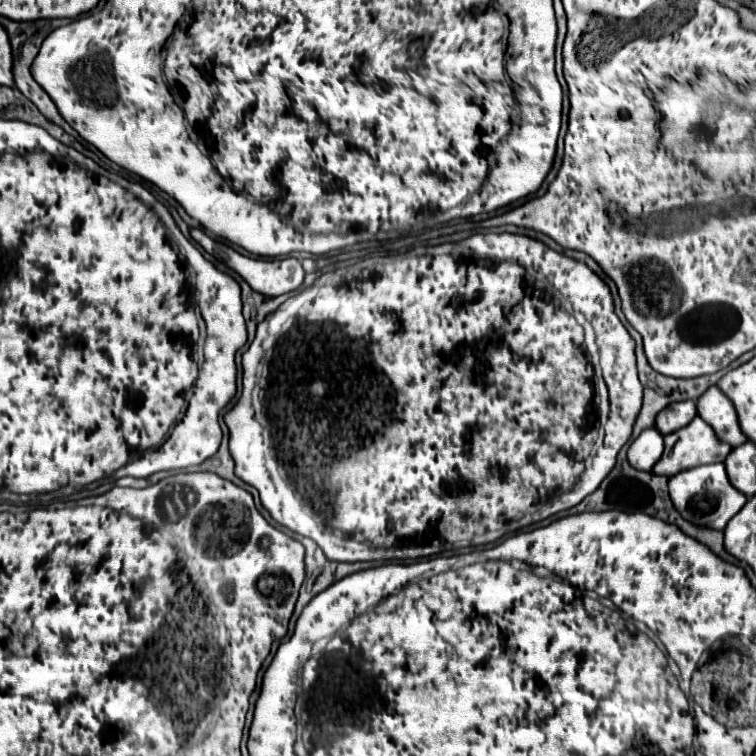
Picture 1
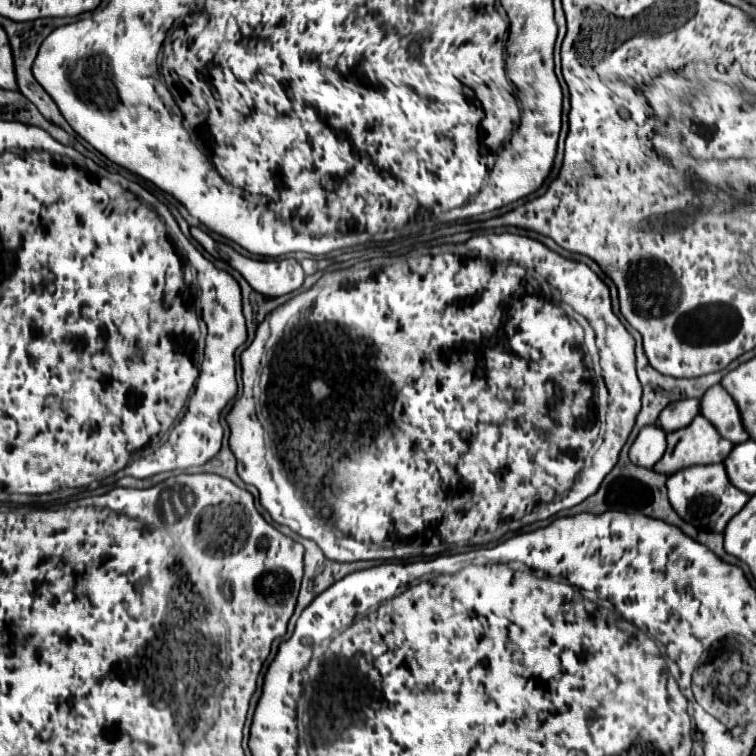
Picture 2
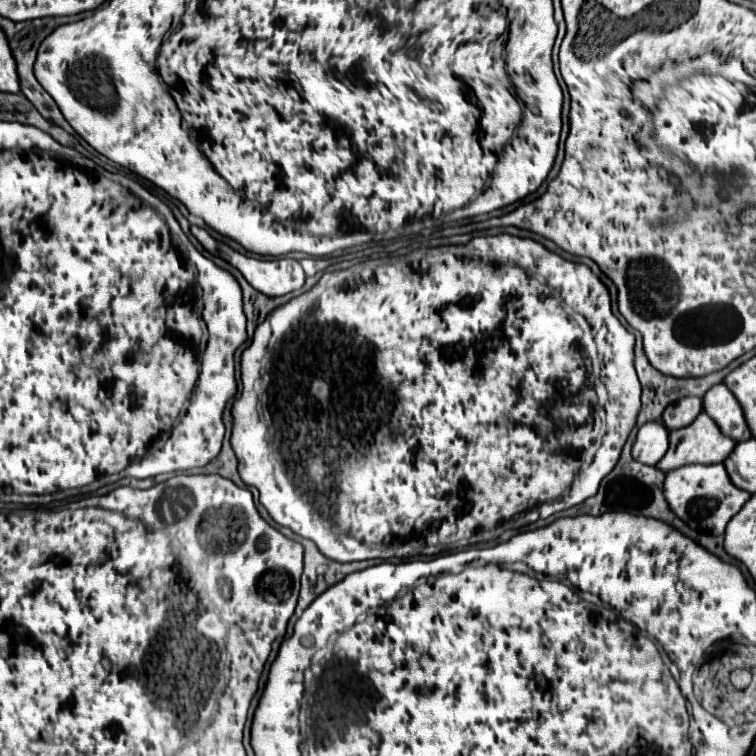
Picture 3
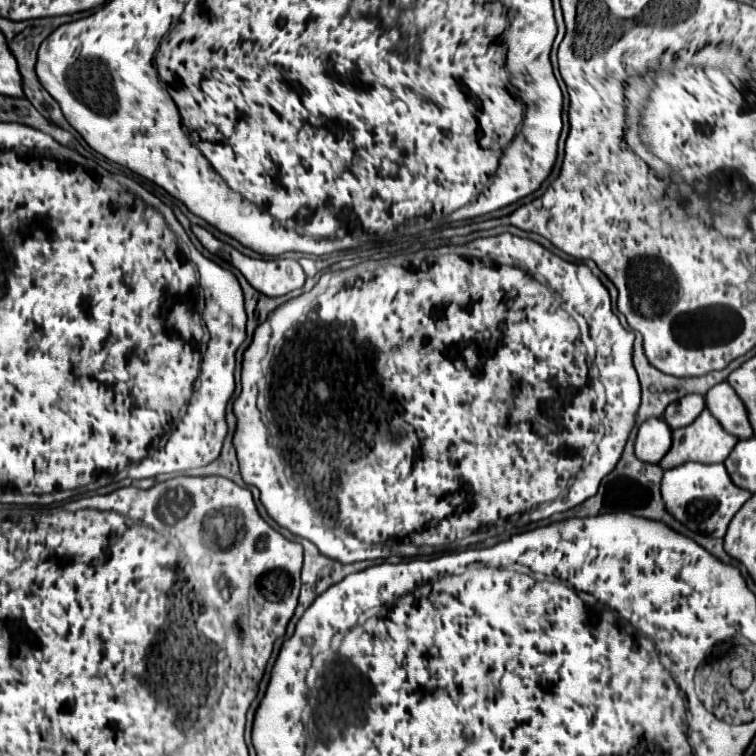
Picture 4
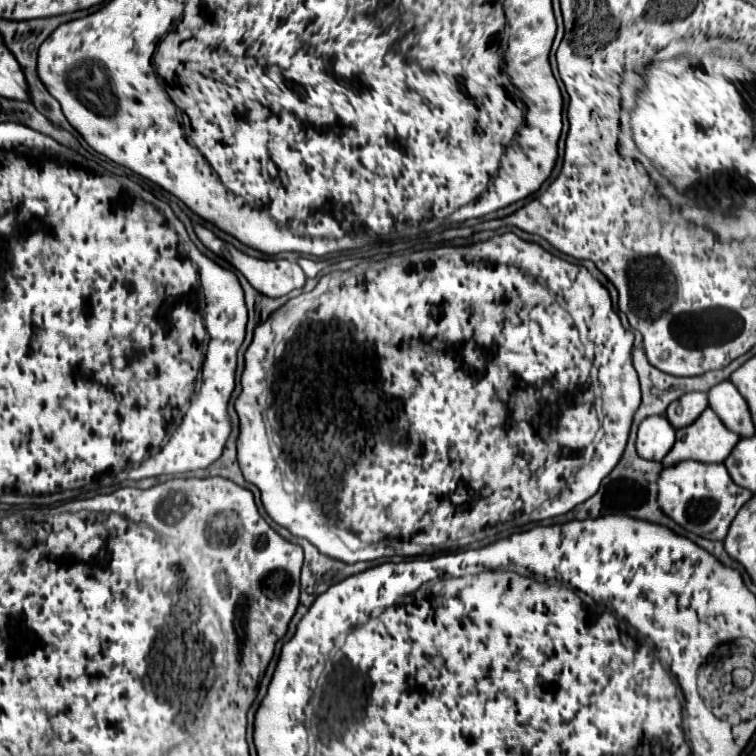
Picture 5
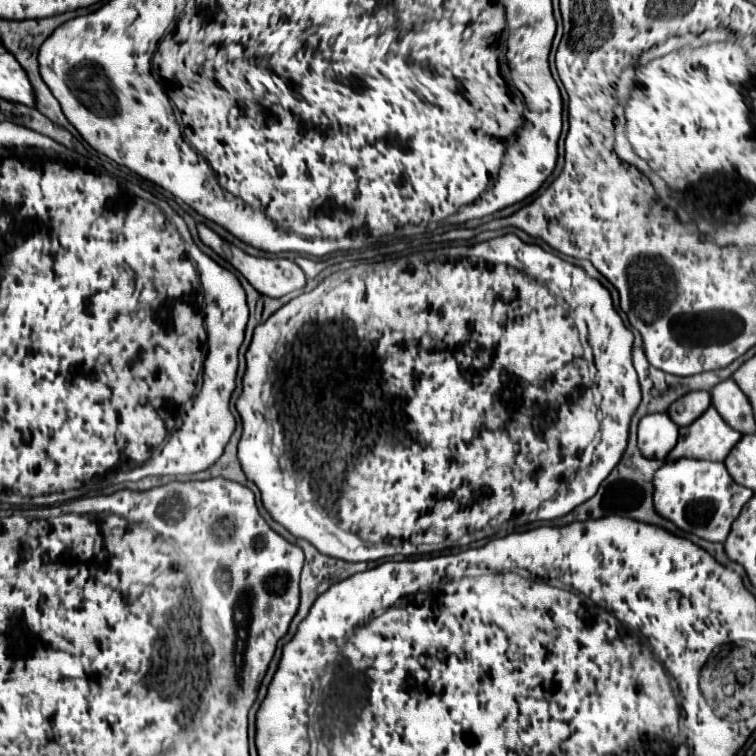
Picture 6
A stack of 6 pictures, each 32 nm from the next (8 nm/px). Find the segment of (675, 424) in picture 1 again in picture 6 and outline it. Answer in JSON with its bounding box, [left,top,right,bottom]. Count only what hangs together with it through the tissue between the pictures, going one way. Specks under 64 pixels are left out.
[668,392,710,426]

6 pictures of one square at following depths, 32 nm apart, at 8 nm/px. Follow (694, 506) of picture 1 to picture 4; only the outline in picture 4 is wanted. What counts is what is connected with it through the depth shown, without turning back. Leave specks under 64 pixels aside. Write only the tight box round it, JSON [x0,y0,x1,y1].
[662,462,752,538]

